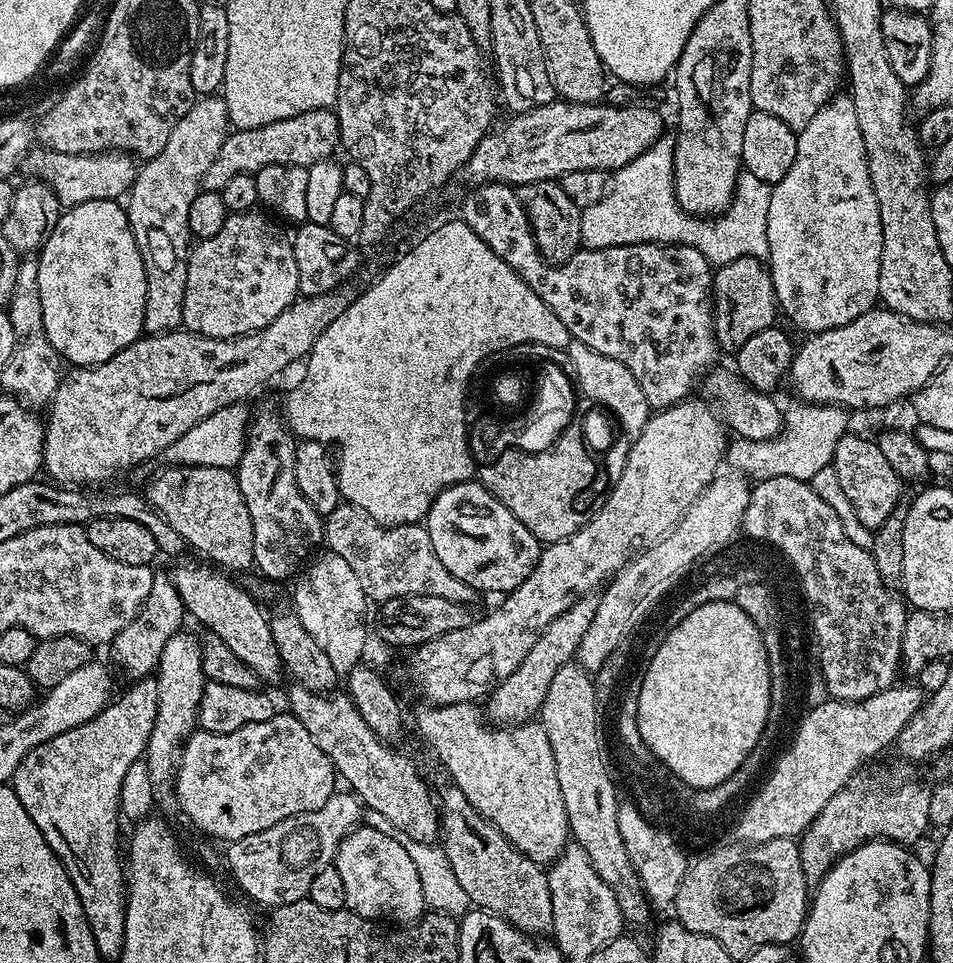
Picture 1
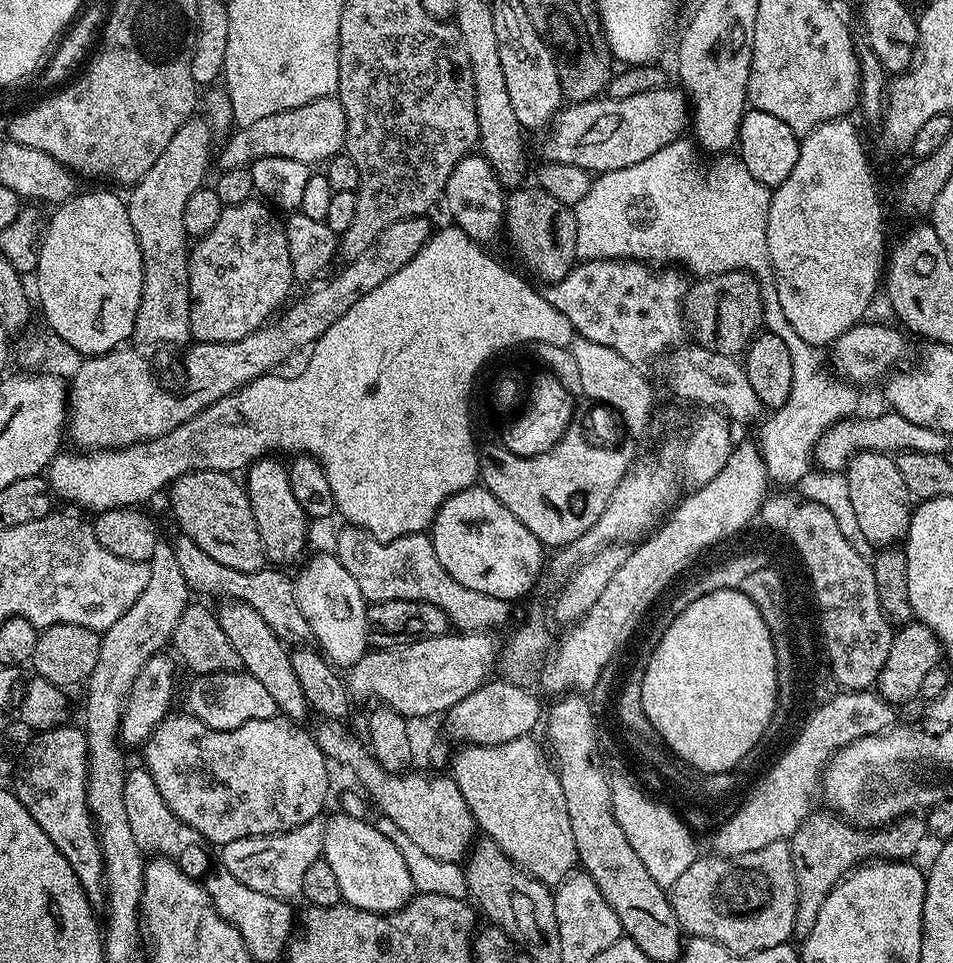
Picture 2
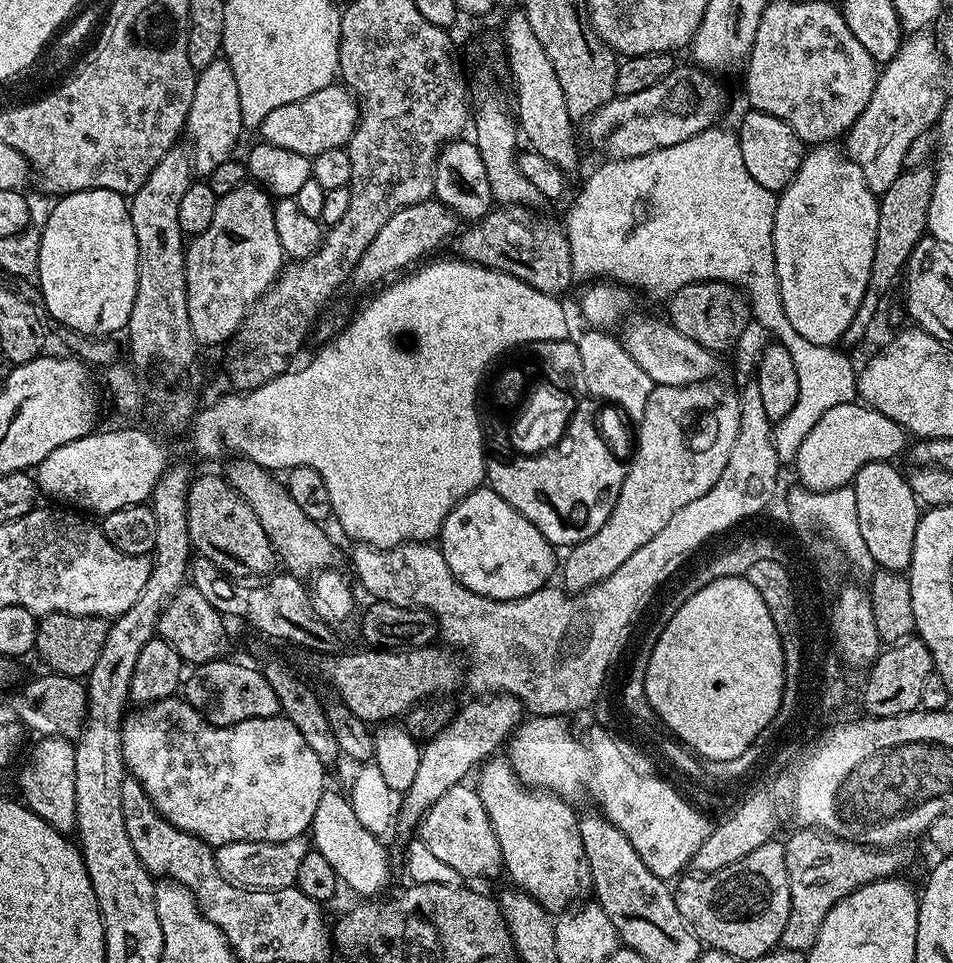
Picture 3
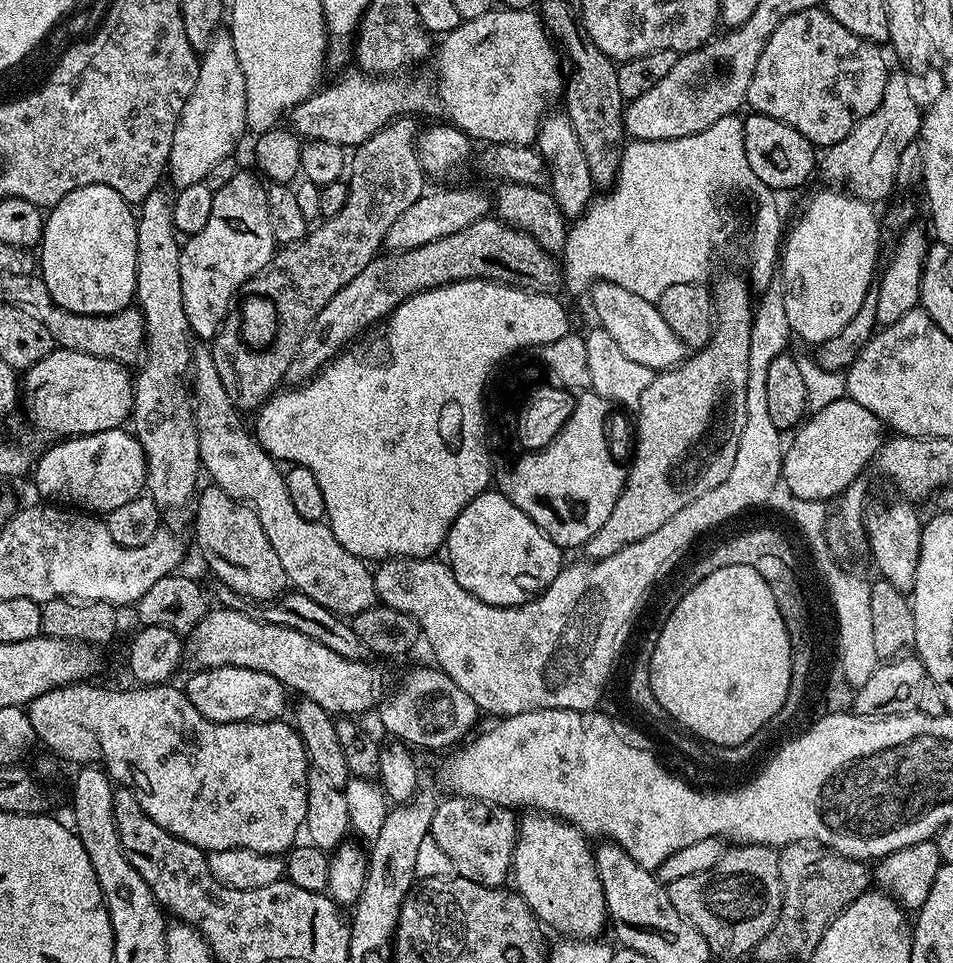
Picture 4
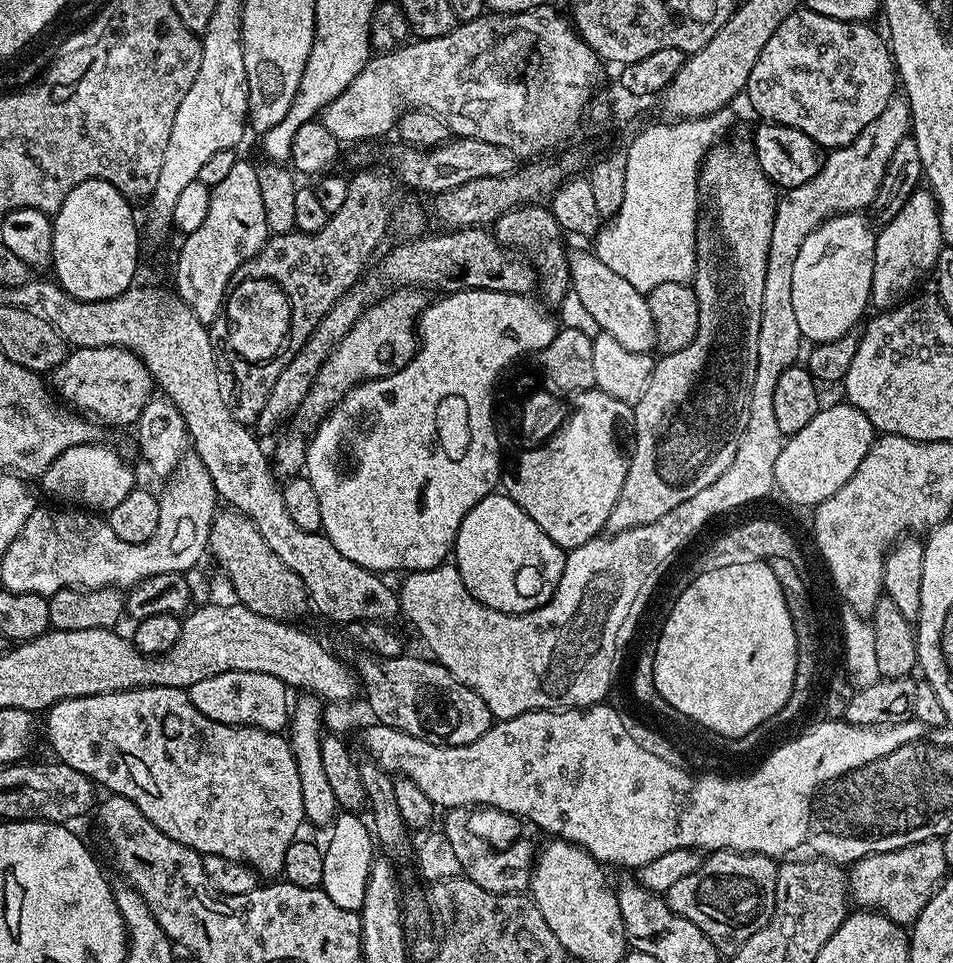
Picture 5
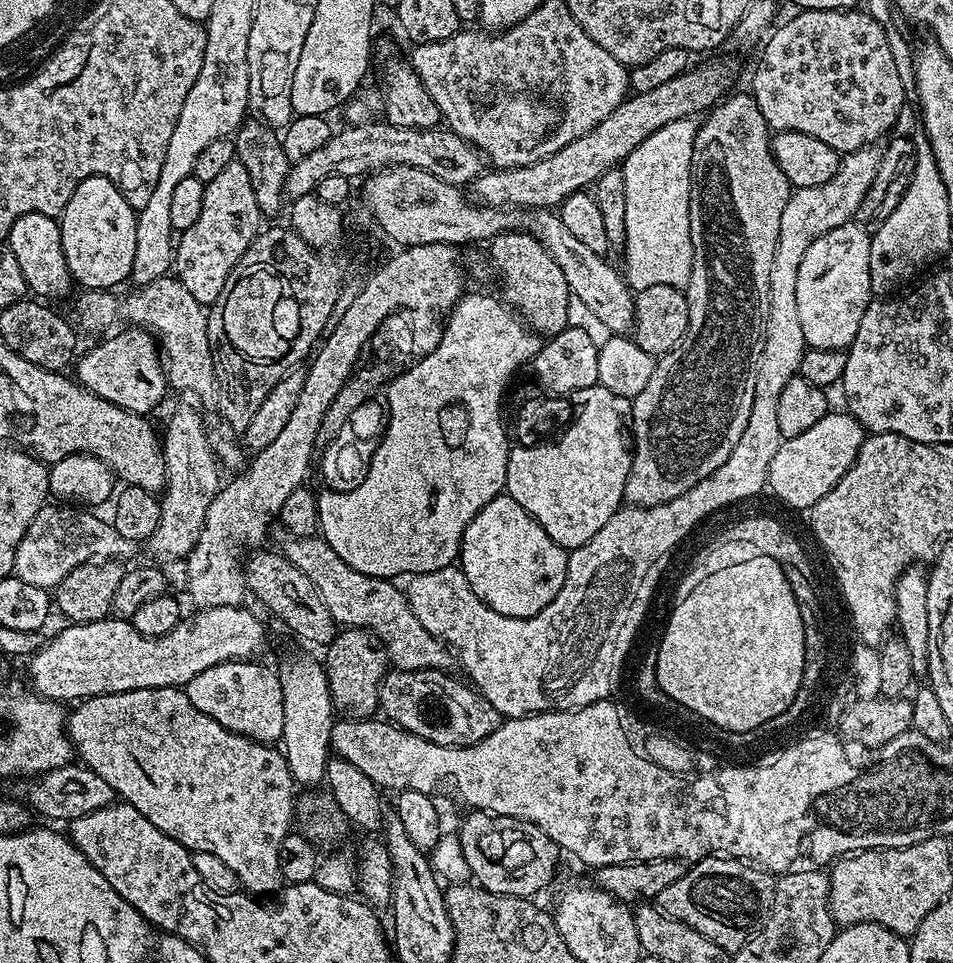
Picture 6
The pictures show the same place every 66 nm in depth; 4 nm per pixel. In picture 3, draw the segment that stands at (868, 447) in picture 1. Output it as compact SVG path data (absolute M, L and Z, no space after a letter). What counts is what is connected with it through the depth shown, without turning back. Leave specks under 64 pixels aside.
M887 460L871 461L858 470L851 482L857 502L858 525L863 541L874 558L877 569L903 573L912 564L914 534L922 515L922 506L910 490L908 477Z

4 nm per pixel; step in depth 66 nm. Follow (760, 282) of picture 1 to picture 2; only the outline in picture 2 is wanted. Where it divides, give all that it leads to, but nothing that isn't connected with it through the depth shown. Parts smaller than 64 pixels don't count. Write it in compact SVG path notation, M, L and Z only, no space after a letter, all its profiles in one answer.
M723 272L717 276L705 276L697 279L695 282L689 283L688 293L684 295L684 318L687 327L690 329L690 336L695 343L699 344L701 348L709 348L718 354L726 354L727 356L739 357L741 353L747 349L748 345L752 343L754 337L761 331L762 321L764 318L764 303L762 302L762 294L760 293L761 283L756 277L751 276L748 272Z

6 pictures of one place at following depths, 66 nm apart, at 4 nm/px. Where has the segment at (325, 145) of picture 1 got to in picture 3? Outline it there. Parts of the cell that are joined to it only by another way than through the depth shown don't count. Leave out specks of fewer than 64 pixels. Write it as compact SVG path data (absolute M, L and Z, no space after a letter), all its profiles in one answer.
M333 82L322 90L314 90L314 94L306 98L298 98L298 102L289 102L287 106L278 106L278 110L270 110L260 123L258 135L265 144L311 158L322 154L322 150L345 147L359 120L360 106L356 97L343 83Z

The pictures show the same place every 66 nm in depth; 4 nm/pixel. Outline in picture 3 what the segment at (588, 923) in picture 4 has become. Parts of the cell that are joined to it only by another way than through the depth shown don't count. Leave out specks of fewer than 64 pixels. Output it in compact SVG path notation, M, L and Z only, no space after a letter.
M489 758L479 765L480 777L474 781L477 794L486 810L488 820L494 826L494 834L500 846L500 858L503 871L519 891L527 892L539 902L546 911L559 914L573 902L589 895L592 886L590 866L586 862L586 850L582 846L580 833L580 816L573 805L562 796L546 792L543 788L529 788L516 777L512 763L506 758Z

